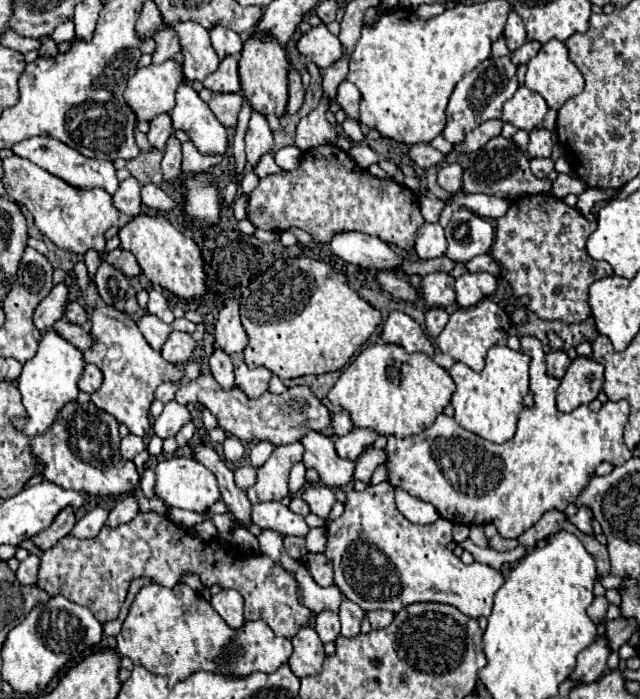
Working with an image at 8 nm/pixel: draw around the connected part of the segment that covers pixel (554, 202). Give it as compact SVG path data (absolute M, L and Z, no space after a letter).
M534 194L514 200L508 212L496 222L492 258L502 266L502 278L512 290L512 298L528 296L528 310L540 320L560 320L578 324L590 318L588 288L592 282L612 272L608 262L592 260L586 254L586 240L596 230L596 222L586 220L578 208L566 206L552 194Z

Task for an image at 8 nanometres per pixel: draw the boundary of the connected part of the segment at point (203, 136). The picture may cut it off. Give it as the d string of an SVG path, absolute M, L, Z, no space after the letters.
M184 84L176 92L176 106L170 114L174 130L184 130L196 150L204 156L224 156L228 152L228 132L212 114L208 104Z

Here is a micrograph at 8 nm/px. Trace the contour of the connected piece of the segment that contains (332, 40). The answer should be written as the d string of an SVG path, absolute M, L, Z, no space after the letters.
M324 24L302 34L302 38L298 40L298 50L306 58L310 58L318 68L330 68L334 62L346 56L346 50L340 44L338 36L328 32Z

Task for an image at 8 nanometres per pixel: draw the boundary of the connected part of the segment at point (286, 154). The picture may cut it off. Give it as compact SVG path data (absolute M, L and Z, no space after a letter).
M286 146L274 154L274 160L282 170L292 170L292 168L296 168L296 160L300 158L300 152L302 150L296 146Z

